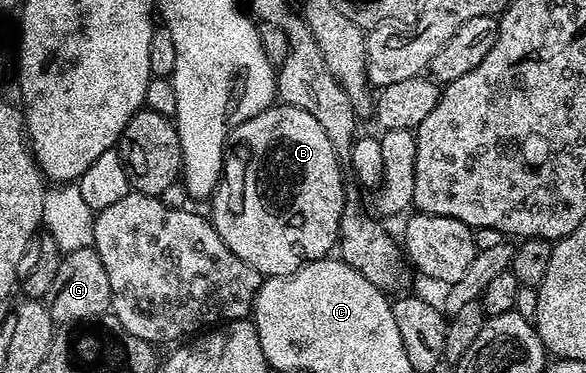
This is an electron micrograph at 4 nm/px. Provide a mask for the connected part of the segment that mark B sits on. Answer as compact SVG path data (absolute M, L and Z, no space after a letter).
M272 104L271 108L253 115L253 119L245 119L245 123L231 132L223 151L219 186L209 198L209 220L225 247L264 278L289 275L310 261L322 261L336 248L345 200L342 172L333 143L329 143L321 123L317 123L313 115L303 113L301 107Z

